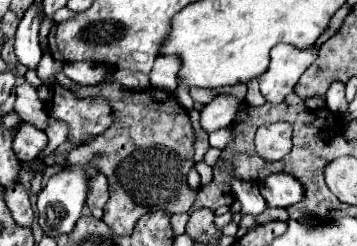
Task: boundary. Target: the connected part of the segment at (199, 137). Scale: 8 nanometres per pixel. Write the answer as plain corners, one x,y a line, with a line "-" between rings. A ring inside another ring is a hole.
196,130
196,154
194,154
194,160
200,162
204,158
204,154
206,154
208,148
210,148
210,144
208,144
208,132

